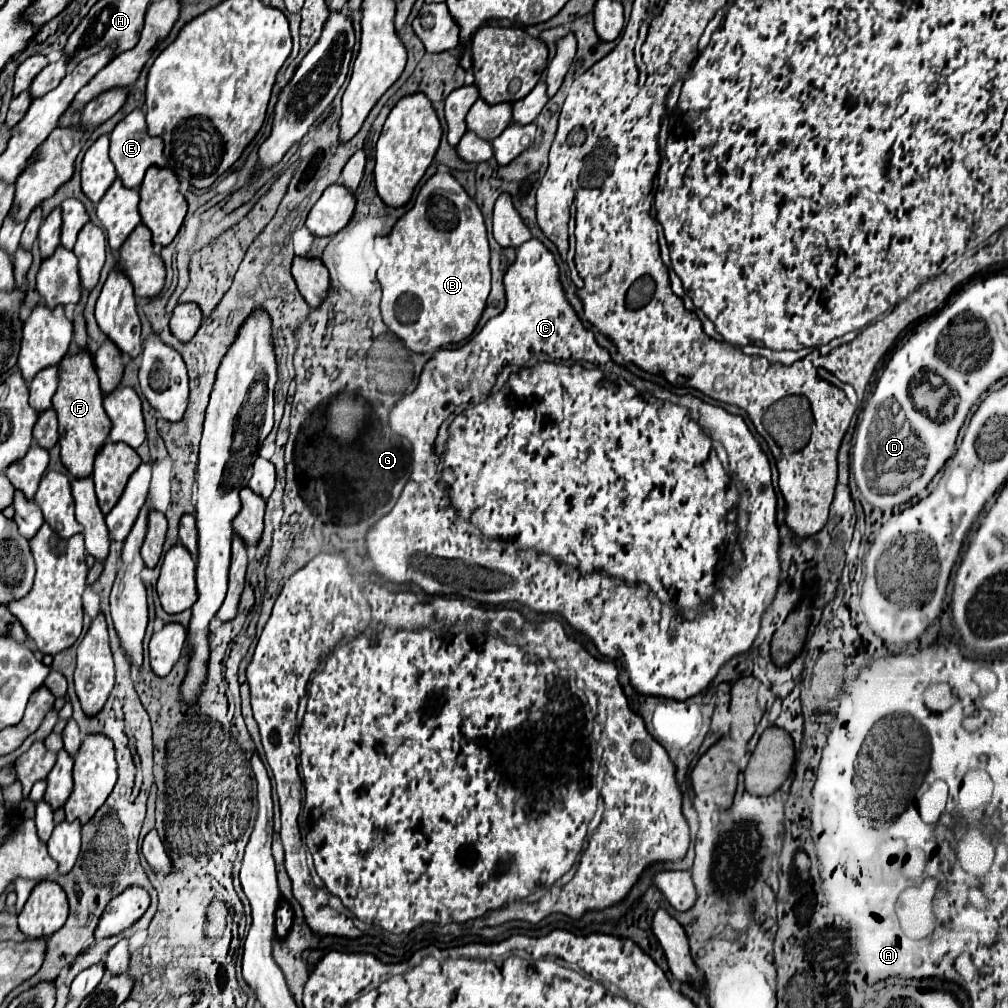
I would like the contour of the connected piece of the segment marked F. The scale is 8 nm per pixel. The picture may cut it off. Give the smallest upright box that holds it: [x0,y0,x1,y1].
[52,350,110,478]

